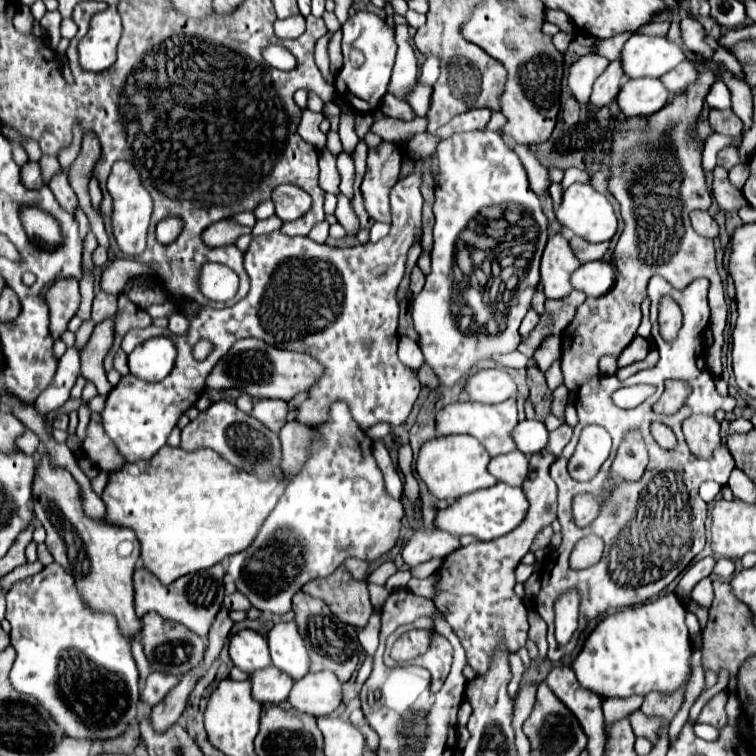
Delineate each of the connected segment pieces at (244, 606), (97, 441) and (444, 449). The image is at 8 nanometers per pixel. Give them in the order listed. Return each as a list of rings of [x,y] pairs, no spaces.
[[[234,592],[234,594],[230,594],[230,596],[226,596],[224,598],[224,604],[230,608],[230,610],[250,610],[250,600],[242,594],[242,592]]]
[[[92,413],[87,427],[86,437],[82,444],[86,456],[104,472],[120,470],[126,464],[124,456],[120,458],[114,442],[108,434],[104,434],[102,418],[99,413]]]
[[[440,436],[426,444],[422,444],[418,460],[416,460],[416,472],[420,480],[428,486],[430,494],[434,494],[438,500],[454,502],[464,494],[490,488],[498,480],[490,476],[486,470],[490,462],[490,454],[482,450],[482,444],[476,438],[470,436]]]

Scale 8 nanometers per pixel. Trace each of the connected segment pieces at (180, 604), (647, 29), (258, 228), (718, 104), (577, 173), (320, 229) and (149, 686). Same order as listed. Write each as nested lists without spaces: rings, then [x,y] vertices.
[[[139,564],[134,572],[134,604],[135,612],[142,618],[146,612],[154,610],[166,620],[174,620],[184,624],[186,628],[194,630],[196,634],[206,636],[210,630],[210,624],[218,610],[222,608],[222,598],[224,598],[224,570],[222,564],[216,564],[206,570],[198,570],[192,574],[186,574],[172,582],[170,586],[162,586],[154,574],[150,574],[143,565]]]
[[[648,22],[642,28],[638,28],[638,34],[652,34],[652,36],[666,36],[670,28],[670,22]]]
[[[270,216],[270,218],[266,218],[266,220],[258,220],[256,226],[254,226],[254,230],[252,230],[252,234],[254,234],[254,236],[270,234],[270,232],[274,232],[274,230],[280,230],[280,226],[282,226],[282,220],[280,220],[278,216]]]
[[[716,80],[714,86],[710,88],[708,96],[706,96],[706,102],[710,108],[718,108],[718,110],[730,108],[730,90],[726,88],[726,84]]]
[[[568,168],[568,170],[564,172],[564,182],[562,182],[562,186],[568,188],[568,186],[572,186],[574,182],[590,182],[590,176],[588,176],[586,172],[578,170],[578,168]]]
[[[324,220],[324,222],[320,222],[318,226],[314,226],[312,228],[312,232],[308,234],[312,240],[316,240],[316,242],[320,242],[320,244],[324,244],[326,240],[328,240],[328,228],[330,228],[330,224]]]
[[[152,672],[148,678],[146,678],[146,684],[142,688],[142,698],[150,704],[150,706],[156,706],[158,702],[164,700],[164,696],[178,684],[178,676],[172,676],[172,674],[162,674],[162,672]]]

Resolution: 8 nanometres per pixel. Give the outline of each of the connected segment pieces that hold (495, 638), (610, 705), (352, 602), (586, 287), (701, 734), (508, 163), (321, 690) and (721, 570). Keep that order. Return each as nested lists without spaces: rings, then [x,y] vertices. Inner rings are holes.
[[[562,424],[550,432],[548,444],[544,450],[530,458],[528,478],[522,484],[522,490],[530,502],[526,518],[510,534],[490,540],[490,542],[472,542],[470,546],[458,548],[448,554],[440,568],[436,570],[436,584],[432,602],[440,610],[446,622],[450,622],[454,634],[460,638],[462,648],[466,650],[468,666],[482,676],[492,664],[492,654],[496,648],[504,646],[508,652],[516,652],[516,646],[526,644],[528,640],[528,622],[526,606],[522,598],[514,594],[514,570],[530,550],[534,536],[548,524],[556,520],[558,506],[558,488],[548,474],[548,468],[560,456],[564,446],[572,438],[572,426]]]
[[[632,696],[630,700],[626,700],[626,698],[606,698],[604,700],[604,718],[606,718],[606,722],[610,724],[610,722],[614,722],[614,720],[620,720],[620,718],[624,718],[626,714],[630,714],[630,712],[634,712],[636,708],[640,708],[642,706],[642,702],[644,702],[644,696]]]
[[[344,566],[328,578],[308,582],[302,590],[310,596],[326,600],[330,610],[350,626],[366,626],[372,614],[368,584],[354,580]]]
[[[596,260],[590,264],[580,264],[578,270],[572,274],[570,282],[574,290],[598,298],[600,294],[606,294],[606,290],[610,290],[614,278],[616,278],[614,268],[604,260]]]
[[[694,724],[694,734],[698,736],[698,738],[704,738],[704,740],[716,740],[718,738],[718,730],[714,728],[714,726],[710,726],[710,724]]]
[[[474,130],[474,132],[462,132],[462,134],[454,134],[446,140],[442,140],[436,148],[436,158],[438,158],[438,178],[436,178],[436,200],[433,204],[433,213],[436,216],[436,224],[434,224],[434,250],[432,250],[432,270],[430,274],[426,276],[426,284],[422,288],[422,292],[416,296],[414,300],[414,310],[412,310],[412,318],[414,318],[414,328],[416,332],[420,334],[420,348],[424,352],[424,358],[426,362],[432,366],[432,370],[436,372],[436,376],[440,378],[442,384],[446,386],[452,386],[458,378],[462,378],[464,374],[468,374],[468,370],[478,364],[480,360],[488,360],[492,354],[496,352],[512,352],[516,350],[518,342],[520,342],[520,334],[518,334],[518,326],[524,318],[524,314],[528,312],[530,304],[532,304],[532,296],[538,288],[538,280],[540,280],[540,272],[538,272],[538,266],[540,266],[541,257],[546,246],[546,238],[548,238],[548,220],[540,208],[540,198],[530,192],[530,186],[528,186],[528,178],[526,178],[526,170],[520,162],[520,158],[514,154],[514,150],[502,140],[502,136],[498,132],[492,132],[492,130]],[[510,202],[516,202],[520,204],[530,216],[532,220],[536,222],[538,226],[538,244],[533,255],[532,260],[528,266],[528,274],[518,282],[518,288],[514,290],[514,296],[512,296],[512,302],[510,302],[510,308],[508,308],[508,320],[506,320],[506,328],[498,334],[490,334],[486,332],[486,324],[488,320],[492,318],[492,308],[488,304],[482,302],[482,292],[478,288],[464,288],[462,290],[462,296],[466,300],[466,306],[472,310],[472,326],[468,328],[460,328],[458,324],[458,316],[456,312],[452,312],[452,294],[454,294],[454,282],[450,278],[452,274],[452,262],[454,262],[454,246],[456,246],[456,240],[460,236],[460,232],[468,226],[468,222],[472,218],[476,218],[476,214],[486,208],[486,206],[502,206],[502,204],[510,204]]]
[[[330,670],[306,674],[294,682],[288,702],[298,712],[312,714],[316,718],[328,716],[342,704],[342,684]]]
[[[720,559],[717,561],[713,575],[726,578],[730,580],[735,573],[735,565],[732,561]]]

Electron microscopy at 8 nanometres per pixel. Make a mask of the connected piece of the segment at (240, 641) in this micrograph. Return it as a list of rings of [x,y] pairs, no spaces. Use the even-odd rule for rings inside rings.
[[[240,630],[232,634],[228,652],[234,666],[238,666],[246,674],[252,674],[254,670],[262,670],[272,664],[266,638],[254,630]]]

